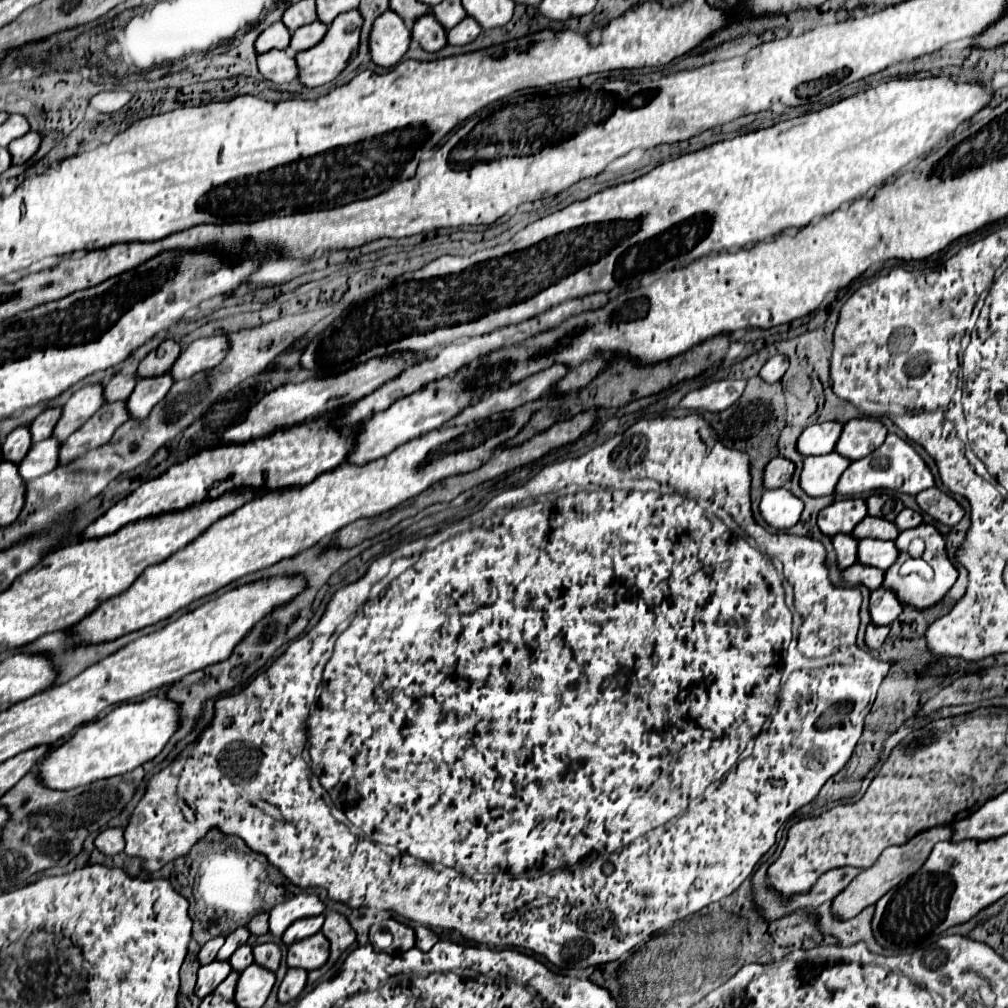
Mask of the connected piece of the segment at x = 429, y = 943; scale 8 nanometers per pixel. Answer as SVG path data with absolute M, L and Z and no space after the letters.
M419 925L419 927L415 929L415 947L417 947L417 949L429 951L437 941L439 941L439 935L437 935L435 931L431 931L429 927Z

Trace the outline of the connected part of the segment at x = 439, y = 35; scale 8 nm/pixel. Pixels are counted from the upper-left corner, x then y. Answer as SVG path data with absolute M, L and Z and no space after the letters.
M425 15L421 19L417 19L413 23L411 29L413 39L425 49L425 51L439 51L447 45L447 37L445 37L445 29L441 27L441 23L433 17L433 15Z

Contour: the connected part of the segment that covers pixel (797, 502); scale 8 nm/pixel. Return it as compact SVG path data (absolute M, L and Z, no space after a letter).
M769 489L761 499L761 515L775 529L791 529L803 511L803 501L787 489Z

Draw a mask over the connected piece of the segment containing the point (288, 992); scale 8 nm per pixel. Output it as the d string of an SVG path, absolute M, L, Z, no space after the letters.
M287 969L287 975L279 985L279 1001L287 1003L287 1001L299 997L299 993L305 989L305 983L307 983L307 971Z

